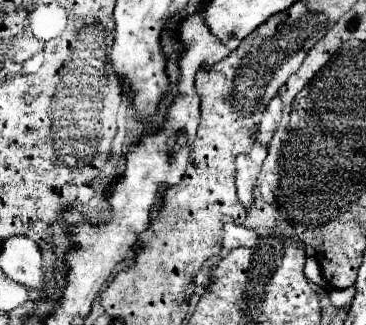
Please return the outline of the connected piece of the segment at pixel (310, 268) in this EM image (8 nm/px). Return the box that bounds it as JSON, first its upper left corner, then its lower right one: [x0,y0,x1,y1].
[303,258,327,288]

